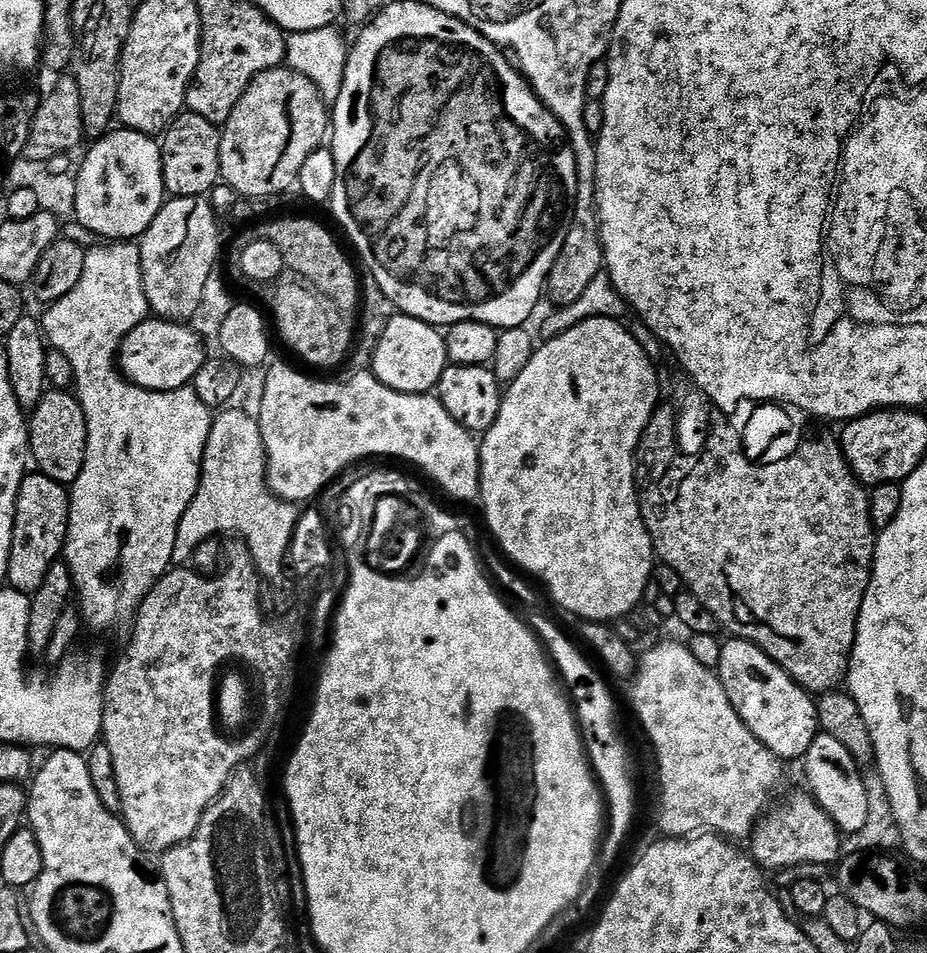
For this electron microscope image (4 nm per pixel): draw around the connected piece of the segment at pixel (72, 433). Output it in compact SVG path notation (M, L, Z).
M47 391L31 411L28 429L29 451L33 463L40 466L39 471L65 486L73 484L84 465L85 442L88 440L85 418L75 395L69 391Z

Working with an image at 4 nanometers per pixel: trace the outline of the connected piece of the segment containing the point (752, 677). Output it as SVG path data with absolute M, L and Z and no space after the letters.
M747 638L728 640L720 648L718 675L730 698L730 706L744 725L780 760L799 761L810 750L818 733L816 700L793 680L792 675L778 667L771 658Z

